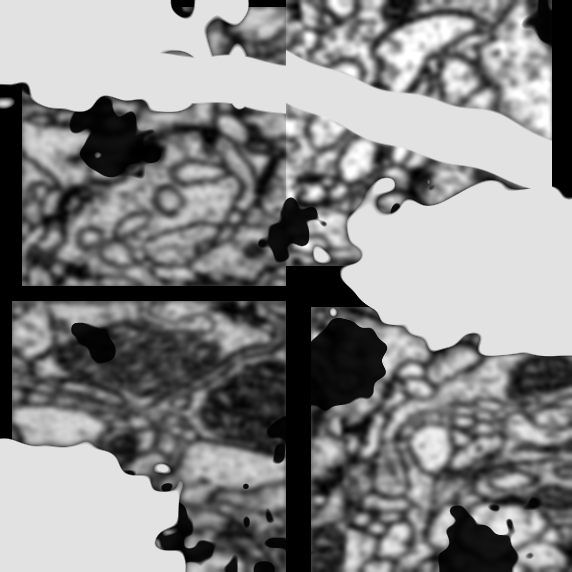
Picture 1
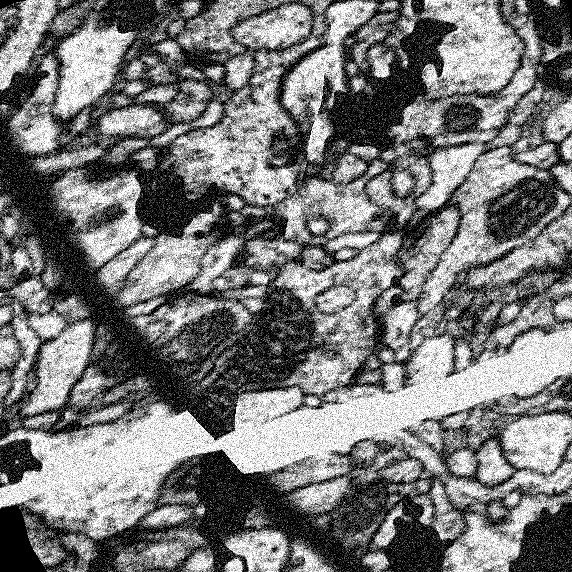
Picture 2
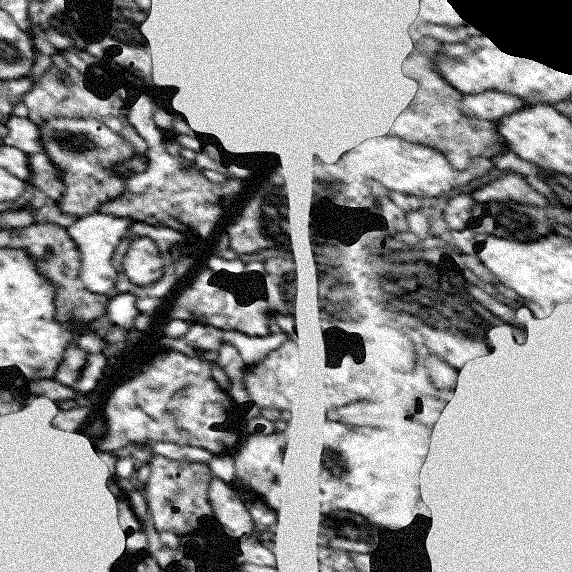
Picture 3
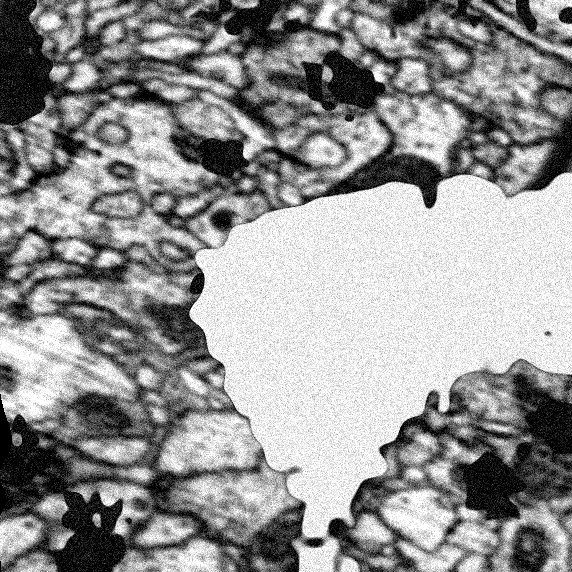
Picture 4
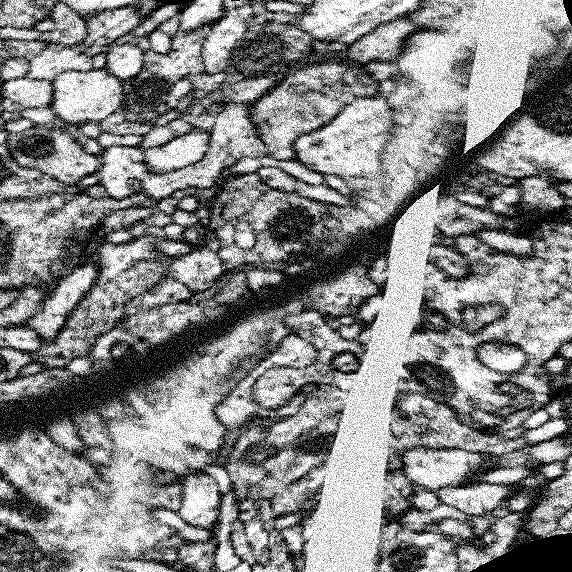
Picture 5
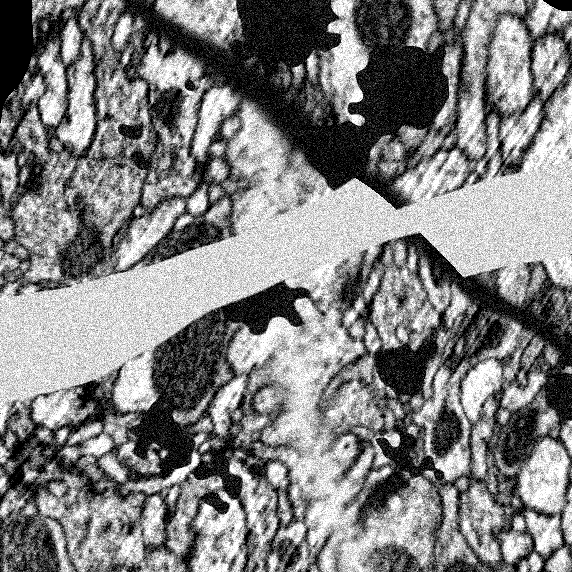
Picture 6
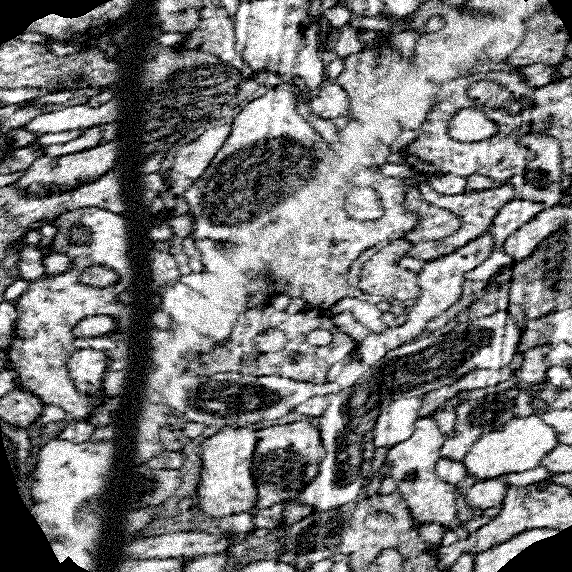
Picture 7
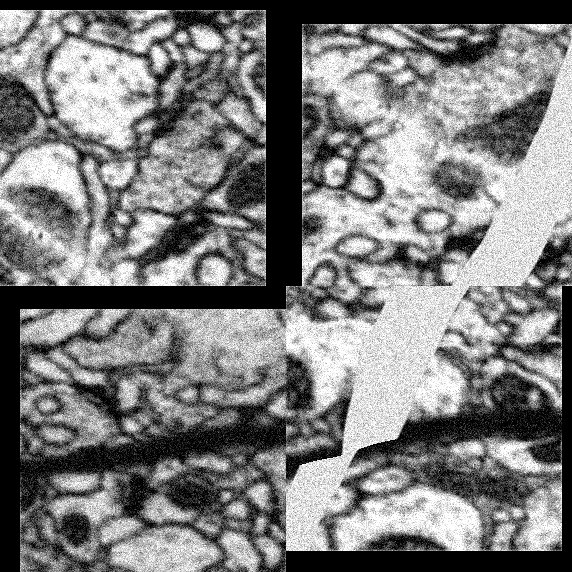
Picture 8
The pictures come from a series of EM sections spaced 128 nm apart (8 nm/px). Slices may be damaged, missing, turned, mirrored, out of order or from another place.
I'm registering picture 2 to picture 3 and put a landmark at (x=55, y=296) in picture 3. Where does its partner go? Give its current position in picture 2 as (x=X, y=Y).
(x=435, y=105)

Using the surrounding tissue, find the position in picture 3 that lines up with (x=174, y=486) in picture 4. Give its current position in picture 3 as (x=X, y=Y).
(x=486, y=141)

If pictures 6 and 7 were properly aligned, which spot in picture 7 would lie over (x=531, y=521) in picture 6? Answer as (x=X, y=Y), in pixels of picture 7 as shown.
(x=560, y=412)

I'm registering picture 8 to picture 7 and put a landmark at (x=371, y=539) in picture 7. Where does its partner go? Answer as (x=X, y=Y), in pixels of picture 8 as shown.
(x=557, y=516)

